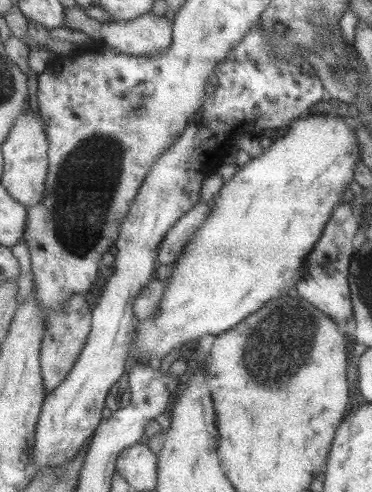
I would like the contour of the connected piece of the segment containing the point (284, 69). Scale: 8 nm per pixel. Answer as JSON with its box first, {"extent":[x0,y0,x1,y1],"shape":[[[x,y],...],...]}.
{"extent":[32,23,326,470],"shape":[[[256,23],[243,35],[240,42],[232,47],[231,51],[228,51],[226,58],[214,67],[218,83],[214,93],[204,95],[199,109],[192,115],[190,122],[176,135],[173,143],[170,143],[170,146],[155,160],[155,163],[151,164],[149,171],[145,174],[123,222],[119,225],[120,233],[113,243],[116,248],[113,273],[106,279],[97,304],[91,310],[90,333],[87,335],[83,349],[63,381],[55,389],[50,390],[49,395],[45,395],[41,404],[32,447],[32,458],[38,470],[65,467],[102,420],[102,409],[105,408],[104,401],[110,387],[128,368],[127,352],[131,348],[131,343],[129,343],[133,336],[131,332],[133,332],[134,322],[137,320],[133,313],[133,300],[152,280],[151,276],[157,268],[155,265],[157,249],[167,231],[177,222],[177,219],[191,210],[193,205],[199,203],[201,181],[209,173],[218,169],[229,149],[235,145],[237,138],[247,135],[260,137],[263,129],[276,130],[279,127],[288,127],[290,122],[307,114],[313,105],[326,97],[321,81],[305,58],[298,55],[272,55],[270,37],[280,36],[287,29],[282,23],[275,23],[272,30],[274,35],[268,35],[268,33],[264,33],[263,29],[260,29],[260,23]]]}

